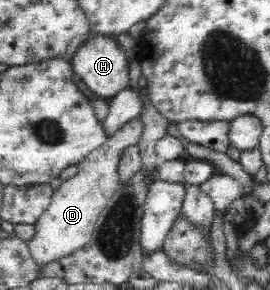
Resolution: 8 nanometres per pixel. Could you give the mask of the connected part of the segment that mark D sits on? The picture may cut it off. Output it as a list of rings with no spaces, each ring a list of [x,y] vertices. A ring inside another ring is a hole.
[[[139,116],[125,122],[112,137],[81,160],[79,173],[75,177],[63,182],[59,190],[55,190],[47,210],[33,225],[36,229],[33,239],[25,241],[37,267],[73,254],[92,239],[101,211],[120,188],[118,167],[121,158],[125,150],[138,144],[143,129],[144,122]]]

